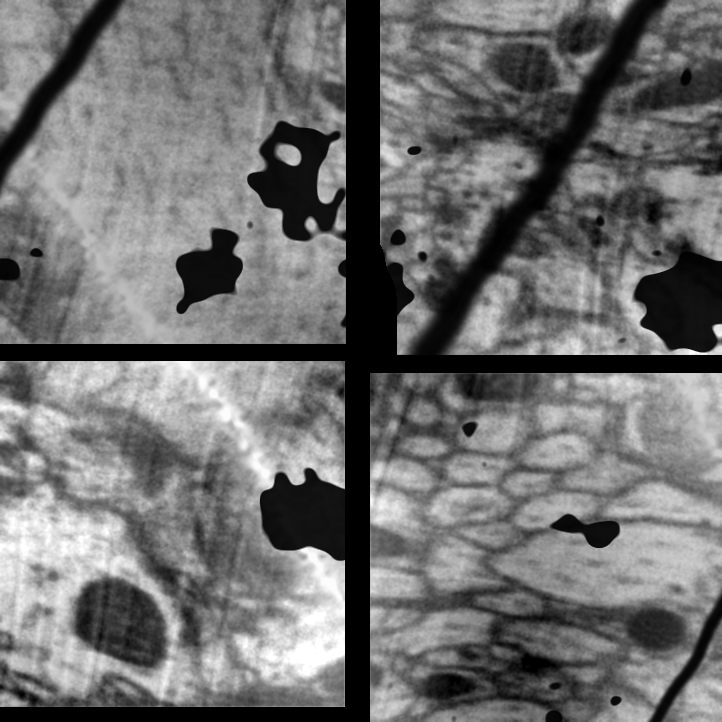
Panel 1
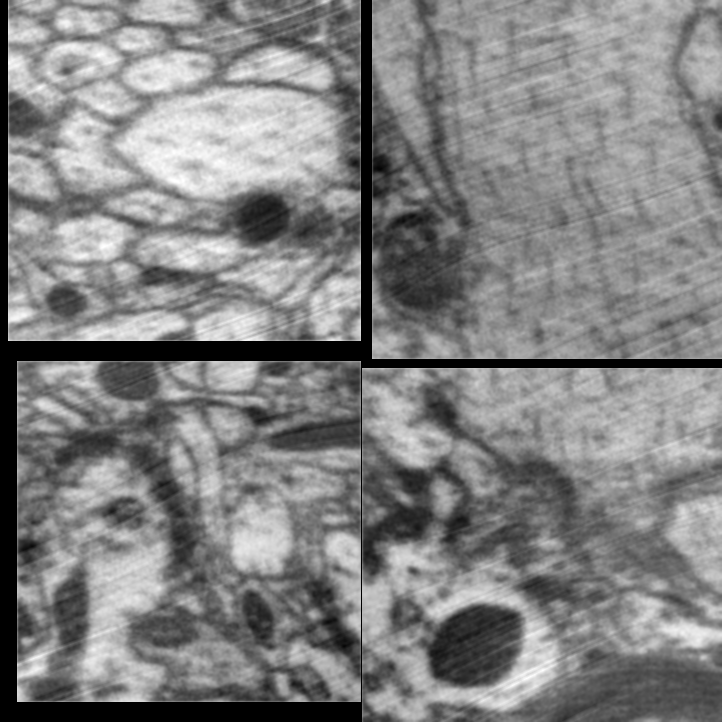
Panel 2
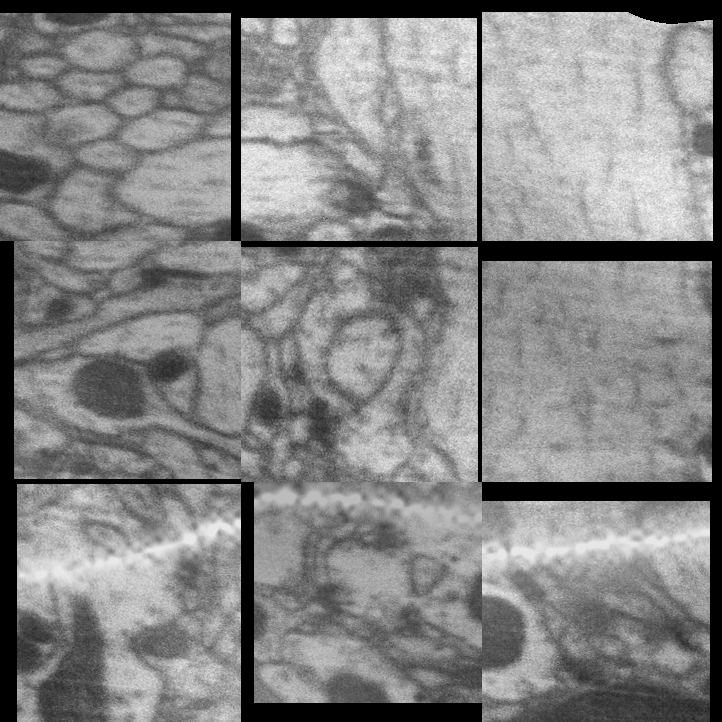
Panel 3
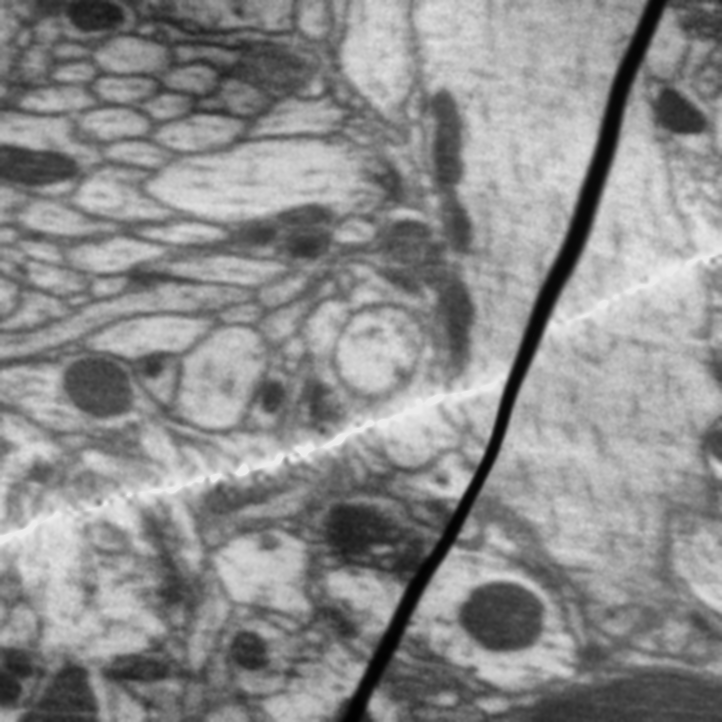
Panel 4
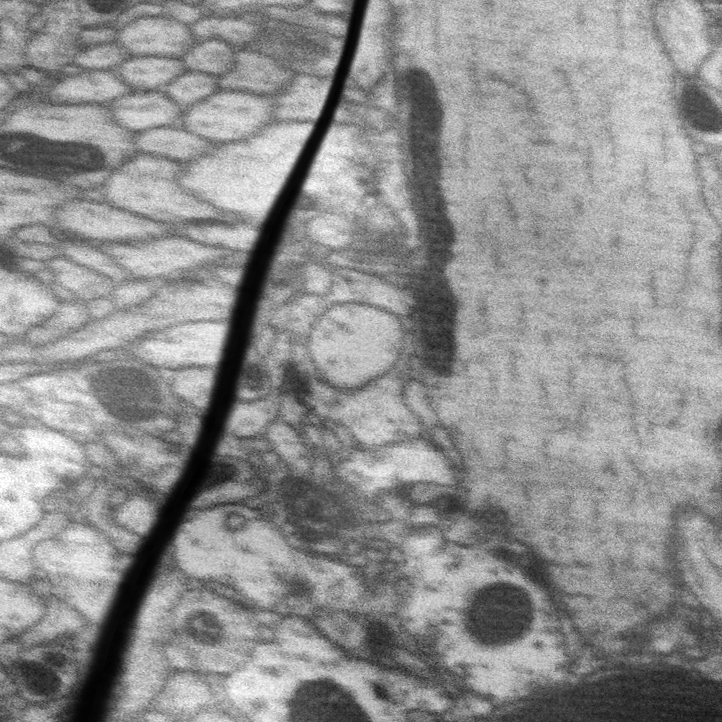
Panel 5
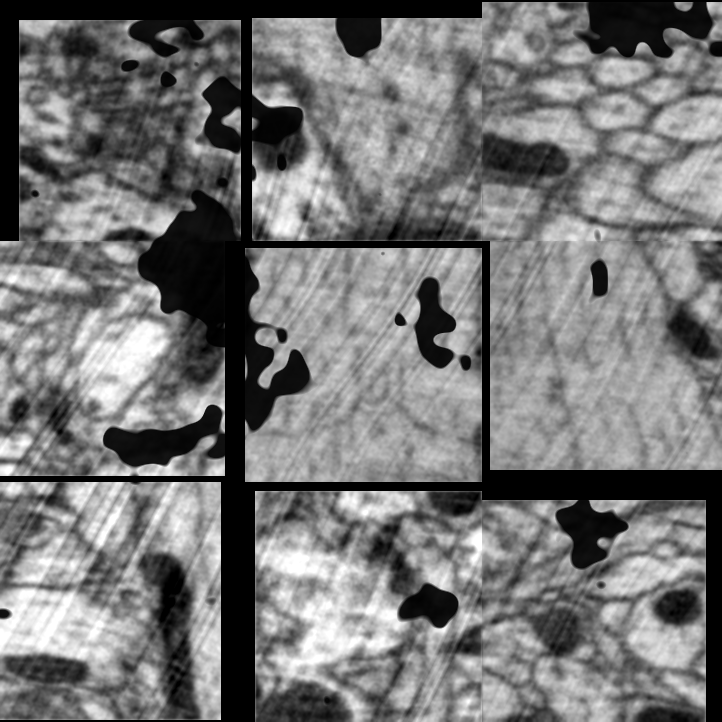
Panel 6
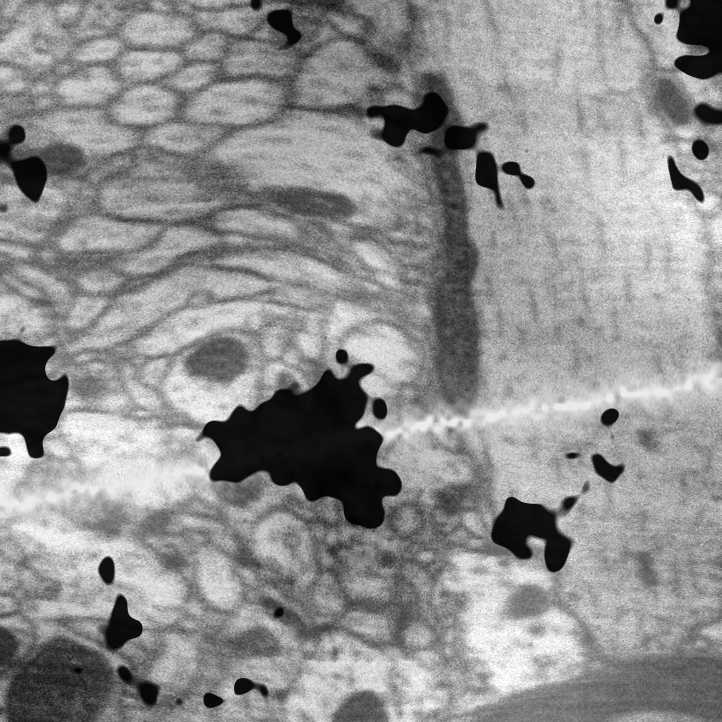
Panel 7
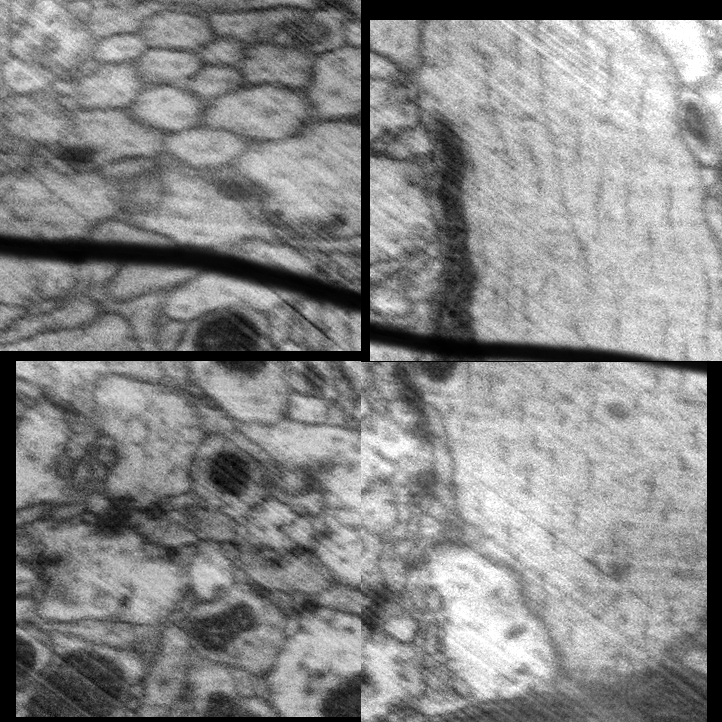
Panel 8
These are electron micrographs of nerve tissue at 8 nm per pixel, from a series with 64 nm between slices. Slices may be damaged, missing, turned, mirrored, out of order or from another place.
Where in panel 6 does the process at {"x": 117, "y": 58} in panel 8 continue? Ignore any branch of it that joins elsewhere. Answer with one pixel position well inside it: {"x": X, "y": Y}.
{"x": 582, "y": 54}

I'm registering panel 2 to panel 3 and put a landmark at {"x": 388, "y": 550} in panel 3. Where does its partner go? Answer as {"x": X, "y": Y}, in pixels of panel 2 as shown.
{"x": 372, "y": 582}

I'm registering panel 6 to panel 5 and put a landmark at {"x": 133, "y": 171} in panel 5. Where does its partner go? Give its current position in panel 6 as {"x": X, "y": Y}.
{"x": 585, "y": 174}

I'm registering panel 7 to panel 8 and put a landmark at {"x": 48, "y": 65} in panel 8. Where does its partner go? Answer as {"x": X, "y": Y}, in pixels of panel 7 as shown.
{"x": 37, "y": 67}

